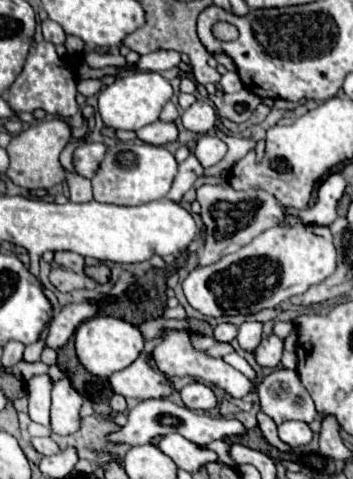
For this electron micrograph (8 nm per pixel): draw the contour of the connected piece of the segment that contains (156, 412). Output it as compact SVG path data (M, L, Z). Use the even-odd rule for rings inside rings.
M145 399L137 407L129 409L127 413L127 425L121 427L121 431L109 435L109 441L123 441L129 445L145 445L149 443L151 437L155 435L169 435L169 433L179 433L187 437L193 443L207 445L213 439L225 439L231 435L243 435L247 429L237 421L237 419L223 419L223 417L211 417L203 411L193 411L187 407L179 407L171 403L169 399Z

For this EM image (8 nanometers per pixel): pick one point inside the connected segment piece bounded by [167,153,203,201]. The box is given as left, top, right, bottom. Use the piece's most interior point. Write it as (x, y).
(190, 170)

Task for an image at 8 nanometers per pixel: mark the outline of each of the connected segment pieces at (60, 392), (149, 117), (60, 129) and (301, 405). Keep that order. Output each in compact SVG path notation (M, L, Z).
M67 377L57 381L51 391L51 429L59 435L75 433L81 425L81 405L83 397L73 389L71 381Z
M131 71L125 73L121 77L117 77L117 81L109 87L105 87L99 93L99 101L97 101L97 111L103 117L103 123L111 129L129 129L129 131L137 131L145 125L151 125L159 119L159 113L163 109L163 105L171 99L173 89L169 85L169 81L165 77L161 77L159 73L153 71Z
M51 119L43 121L41 125L29 127L27 131L21 131L11 139L7 145L7 153L11 159L11 165L7 169L7 177L25 189L51 189L57 183L65 181L65 169L59 163L59 155L63 147L71 141L71 127L63 119Z
M275 369L261 381L257 395L261 411L265 411L277 425L289 419L313 423L317 417L315 403L303 387L297 371Z

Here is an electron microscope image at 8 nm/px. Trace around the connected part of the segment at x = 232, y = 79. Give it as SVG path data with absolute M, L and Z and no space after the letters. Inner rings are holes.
M227 71L224 75L222 75L219 84L224 93L237 92L244 87L236 71Z

